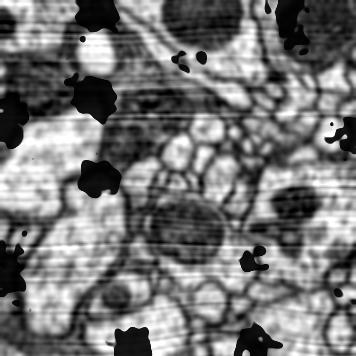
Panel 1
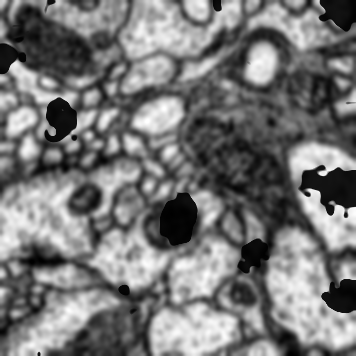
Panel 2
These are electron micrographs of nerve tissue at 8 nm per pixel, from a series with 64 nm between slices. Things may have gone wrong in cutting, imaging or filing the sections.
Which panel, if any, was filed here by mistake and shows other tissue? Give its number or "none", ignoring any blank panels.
none

